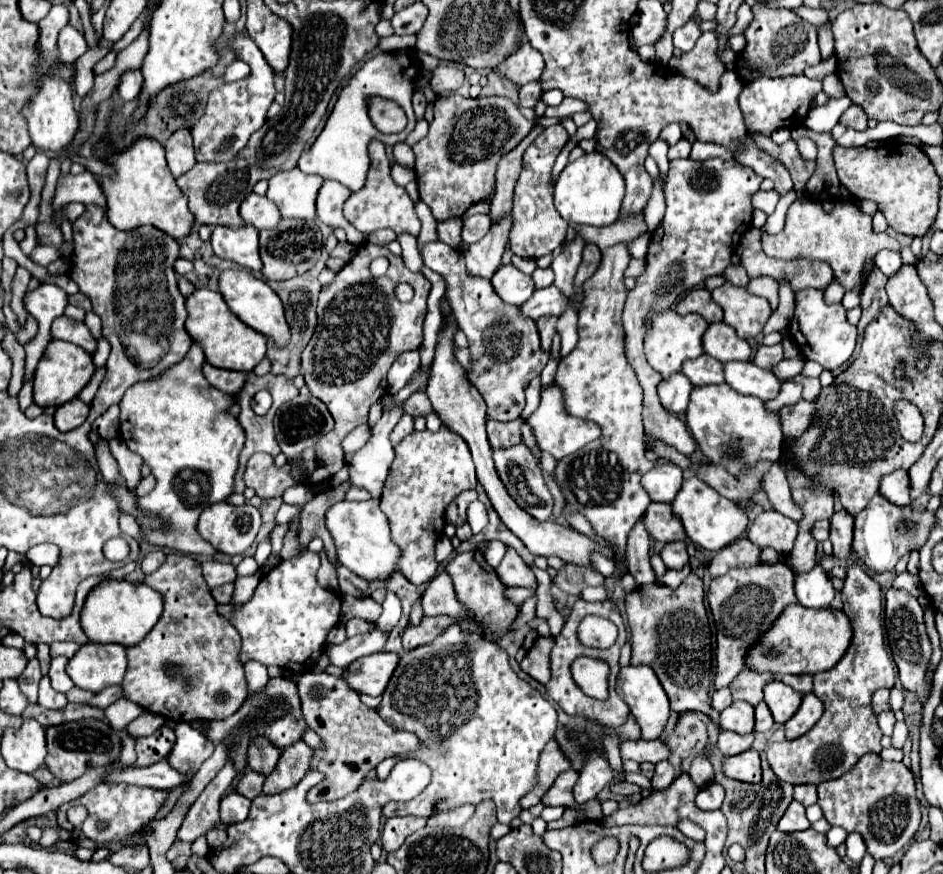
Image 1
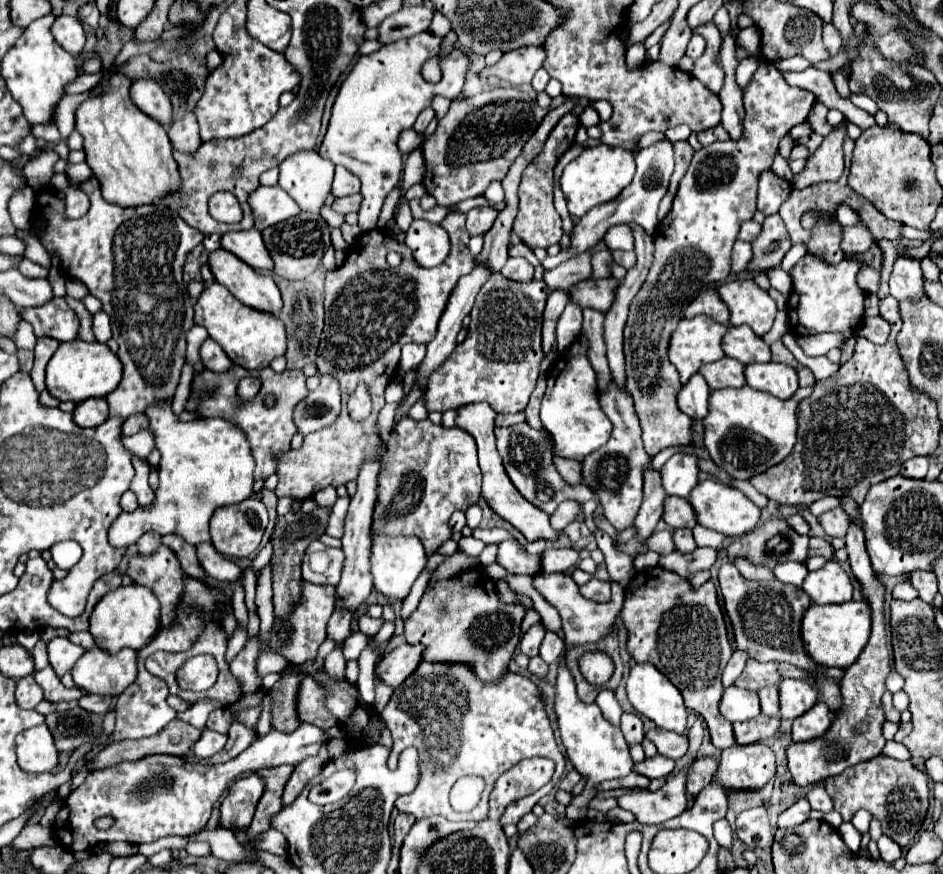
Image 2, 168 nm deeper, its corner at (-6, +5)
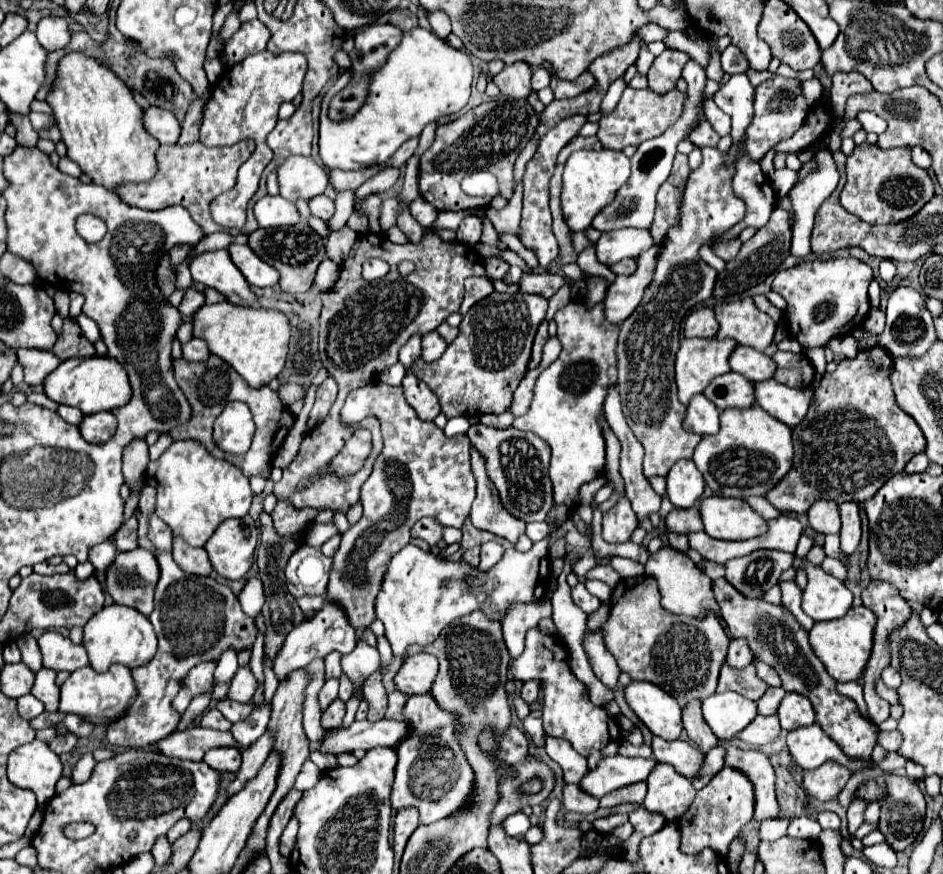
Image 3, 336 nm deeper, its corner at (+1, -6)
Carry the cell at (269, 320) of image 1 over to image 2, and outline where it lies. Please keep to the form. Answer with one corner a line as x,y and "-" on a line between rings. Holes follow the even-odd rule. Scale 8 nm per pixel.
223,248
209,252
207,264
215,280
223,284
243,304
255,310
265,310
269,314
277,314
281,310
283,306
281,294
269,274
261,274
253,270
235,254

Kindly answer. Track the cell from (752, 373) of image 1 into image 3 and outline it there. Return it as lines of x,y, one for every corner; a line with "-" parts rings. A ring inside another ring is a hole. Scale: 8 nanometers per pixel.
766,379
754,383
754,397
756,405
760,405
766,413
794,427
804,419
804,413
808,411
812,389
792,389
774,379

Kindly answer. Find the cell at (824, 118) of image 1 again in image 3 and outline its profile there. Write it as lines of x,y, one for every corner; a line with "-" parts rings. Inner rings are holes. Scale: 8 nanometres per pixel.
860,111
858,115
856,115
856,119
862,123
862,127
866,129
866,131
872,131
872,133
884,133
884,127
886,127
886,123
878,117
878,115
874,115
874,113
868,113
868,111

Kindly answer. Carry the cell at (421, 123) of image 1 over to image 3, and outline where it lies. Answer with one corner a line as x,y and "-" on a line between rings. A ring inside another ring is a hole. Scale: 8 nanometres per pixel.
384,167
380,173
376,173
374,177
370,177
358,191
356,191
356,197
366,197
370,193
382,193
386,189
390,189
400,177
400,169
396,167

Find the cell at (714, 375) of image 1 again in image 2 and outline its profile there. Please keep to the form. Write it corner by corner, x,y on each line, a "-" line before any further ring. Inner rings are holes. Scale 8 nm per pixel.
725,356
725,358
717,360
717,362
705,364
701,368
701,374
707,380
711,390
719,390
719,388
743,388
747,384
743,370
745,370
745,366
741,366
741,362

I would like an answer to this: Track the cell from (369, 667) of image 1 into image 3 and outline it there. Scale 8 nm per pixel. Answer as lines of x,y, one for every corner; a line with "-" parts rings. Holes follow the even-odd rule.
418,653
414,657
406,657
400,671
394,675
394,685
398,691
412,695
430,691
430,685
438,673
438,661
434,655

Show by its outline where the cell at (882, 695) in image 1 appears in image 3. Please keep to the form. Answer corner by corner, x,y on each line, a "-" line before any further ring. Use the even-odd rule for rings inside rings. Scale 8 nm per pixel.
886,667
882,671
882,681
890,687
890,689
898,689
900,687
900,675
892,669
892,667

